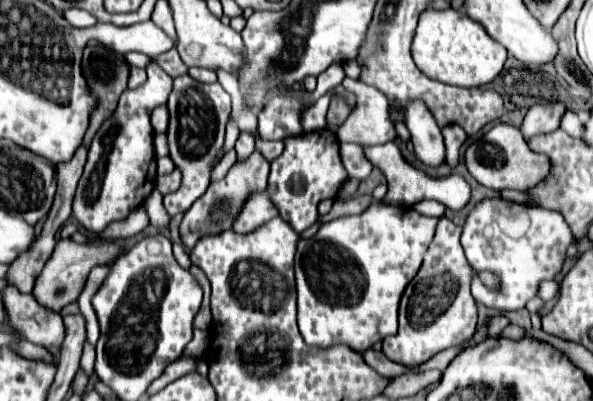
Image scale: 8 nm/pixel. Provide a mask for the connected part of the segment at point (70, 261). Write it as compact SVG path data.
M72 239L58 241L52 257L44 265L40 277L38 277L36 285L34 285L34 297L38 299L40 305L44 305L44 307L48 307L52 311L60 311L64 305L68 305L68 303L78 299L90 269L94 265L112 263L118 253L120 253L120 247L114 245L114 243L106 243L106 245L80 245L80 243L74 243Z

